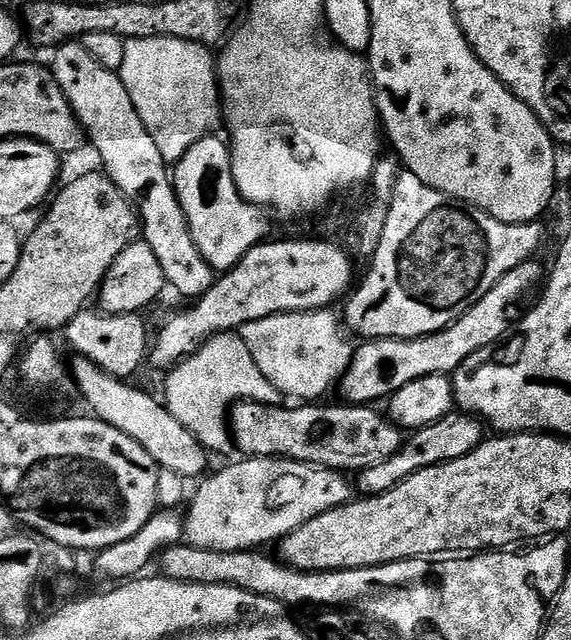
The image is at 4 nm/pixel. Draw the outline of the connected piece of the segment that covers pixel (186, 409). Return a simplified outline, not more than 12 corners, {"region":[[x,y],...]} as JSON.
{"region":[[241,334],[171,372],[166,408],[210,453],[231,450],[235,403],[279,407]]}

